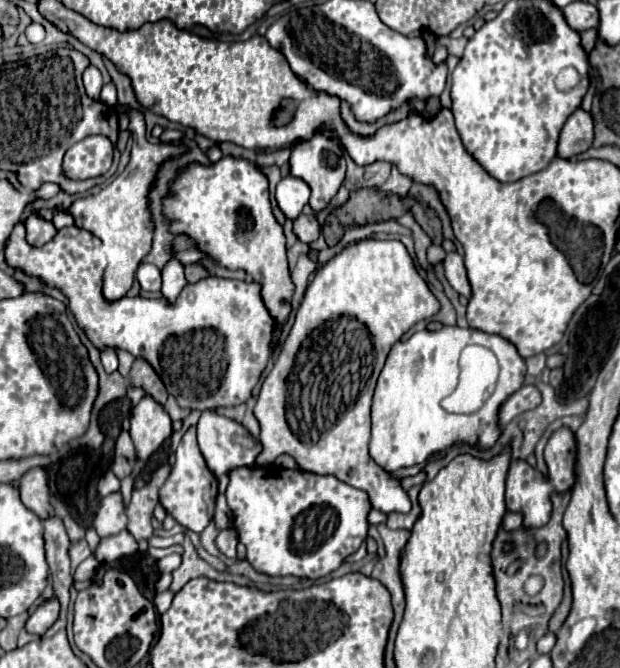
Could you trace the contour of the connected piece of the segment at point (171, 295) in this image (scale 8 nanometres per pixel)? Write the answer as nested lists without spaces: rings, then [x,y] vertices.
[[[172,257],[162,269],[162,295],[168,301],[174,301],[186,283],[188,281],[184,275],[184,265],[176,257]]]

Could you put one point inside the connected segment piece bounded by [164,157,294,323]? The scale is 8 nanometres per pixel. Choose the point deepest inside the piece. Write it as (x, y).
(225, 207)

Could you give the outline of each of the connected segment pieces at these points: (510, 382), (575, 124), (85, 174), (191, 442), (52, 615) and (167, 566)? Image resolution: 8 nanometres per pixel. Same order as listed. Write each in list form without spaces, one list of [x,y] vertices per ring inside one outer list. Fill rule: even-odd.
[[[446,325],[440,331],[416,331],[410,339],[398,341],[386,359],[386,365],[378,377],[374,401],[372,401],[372,439],[370,457],[384,471],[398,471],[428,461],[438,451],[448,451],[454,445],[470,445],[490,449],[502,435],[498,413],[504,401],[516,393],[526,375],[526,363],[518,355],[516,347],[500,337],[478,329],[462,329],[458,325]],[[466,345],[484,345],[498,355],[500,379],[494,395],[486,405],[472,415],[452,415],[440,407],[440,401],[456,389],[456,377],[460,373],[460,353]]]
[[[576,109],[562,127],[558,141],[558,157],[572,159],[592,147],[594,141],[594,123],[590,113]]]
[[[88,136],[66,151],[62,167],[72,179],[98,177],[110,169],[113,151],[114,147],[107,137]]]
[[[190,427],[184,433],[182,443],[176,451],[176,463],[174,463],[172,475],[168,477],[168,481],[160,489],[160,505],[166,509],[166,513],[170,513],[176,519],[176,523],[186,527],[188,531],[202,533],[214,517],[216,493],[218,493],[218,481],[216,481],[214,473],[208,469],[202,453],[198,449],[196,429]]]
[[[50,599],[42,605],[38,605],[36,609],[32,609],[28,621],[26,621],[26,631],[32,635],[44,635],[52,623],[58,619],[58,611],[60,611],[60,603],[56,599]]]
[[[172,553],[172,555],[168,555],[168,557],[164,557],[164,559],[158,561],[158,569],[162,573],[172,573],[180,565],[180,561],[182,561],[182,557],[178,553]]]

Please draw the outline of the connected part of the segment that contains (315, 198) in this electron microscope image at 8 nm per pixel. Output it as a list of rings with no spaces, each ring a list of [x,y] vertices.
[[[316,133],[312,139],[306,139],[306,141],[300,141],[294,149],[292,149],[292,155],[290,155],[290,175],[292,177],[300,177],[308,183],[308,187],[312,189],[312,195],[310,195],[310,207],[314,211],[320,211],[328,205],[328,201],[336,195],[336,191],[340,189],[342,181],[344,181],[344,173],[346,173],[346,161],[344,161],[344,155],[340,151],[340,147],[324,137],[322,133]]]

